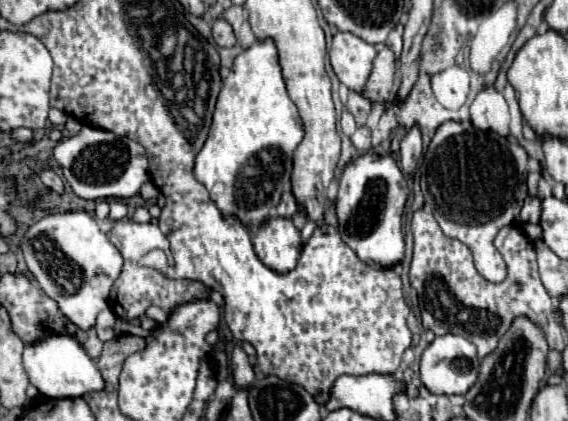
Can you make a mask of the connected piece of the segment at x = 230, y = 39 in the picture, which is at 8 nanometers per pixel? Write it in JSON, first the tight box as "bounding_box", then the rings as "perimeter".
{"bounding_box":[212,18,236,46],"perimeter":[[[222,18],[214,20],[214,24],[212,24],[212,36],[214,36],[214,42],[218,46],[234,46],[236,44],[232,26],[226,20],[222,20]]]}

